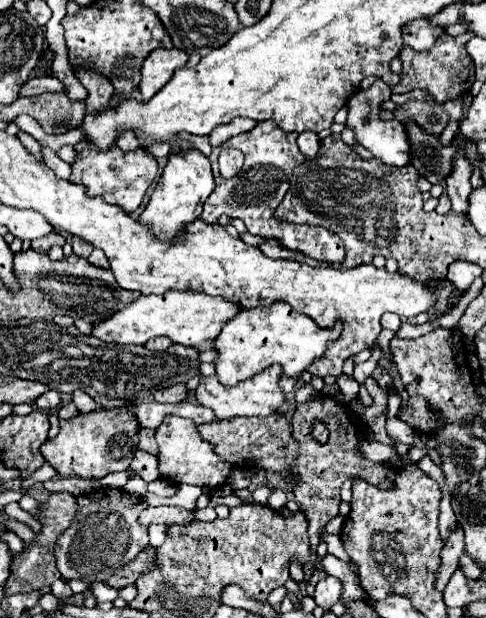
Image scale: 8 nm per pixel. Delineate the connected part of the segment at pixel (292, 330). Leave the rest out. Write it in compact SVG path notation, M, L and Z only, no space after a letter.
M276 303L270 309L256 307L240 311L232 321L228 321L228 325L224 325L222 333L214 341L214 349L218 353L214 359L216 377L218 381L224 381L224 385L236 385L272 363L280 363L284 375L302 375L306 365L322 357L326 345L332 343L340 331L340 323L336 323L334 329L320 329L310 317L294 311L288 303Z

